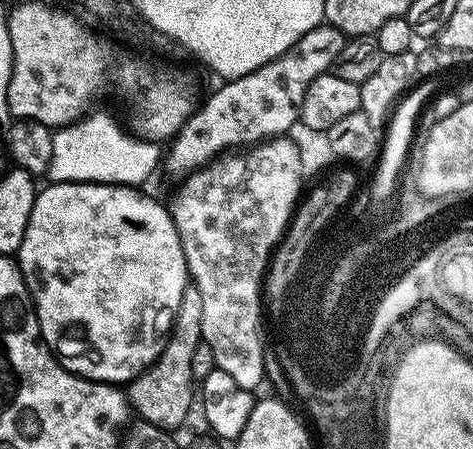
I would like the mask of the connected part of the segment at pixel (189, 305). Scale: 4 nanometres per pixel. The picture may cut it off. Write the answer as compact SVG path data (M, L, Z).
M187 287L178 300L178 310L172 319L167 342L160 356L140 376L135 377L126 389L127 402L138 413L137 418L160 429L174 431L188 417L192 401L196 399L196 382L192 375L192 356L202 343L204 305L200 303L200 291Z

